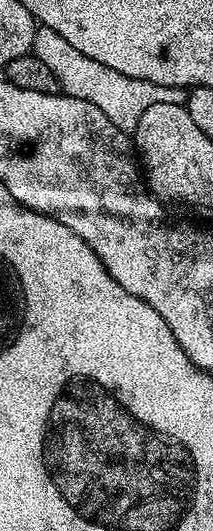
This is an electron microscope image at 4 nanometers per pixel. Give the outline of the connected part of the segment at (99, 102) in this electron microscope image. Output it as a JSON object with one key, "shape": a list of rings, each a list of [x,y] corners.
{"shape":[[[39,27],[34,34],[33,55],[40,58],[48,70],[56,75],[61,91],[72,98],[80,98],[84,102],[92,102],[96,110],[111,120],[120,130],[133,133],[151,106],[156,102],[172,102],[185,104],[187,89],[176,86],[156,86],[156,82],[148,82],[140,78],[128,78],[128,74],[120,74],[120,70],[112,70],[112,66],[104,66],[104,62],[96,62],[85,54],[80,54],[76,46],[71,46],[51,28]]]}

